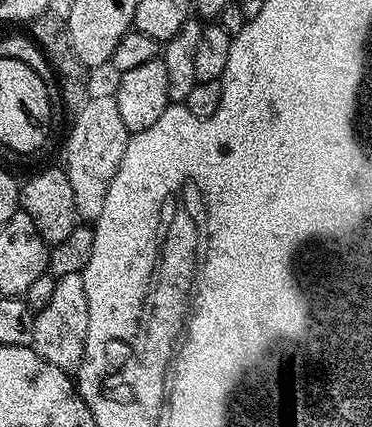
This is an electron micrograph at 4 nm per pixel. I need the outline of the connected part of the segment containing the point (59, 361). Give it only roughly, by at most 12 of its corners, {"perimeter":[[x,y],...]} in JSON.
{"perimeter":[[81,273],[58,279],[37,312],[32,347],[73,374],[85,357],[89,303]]}

